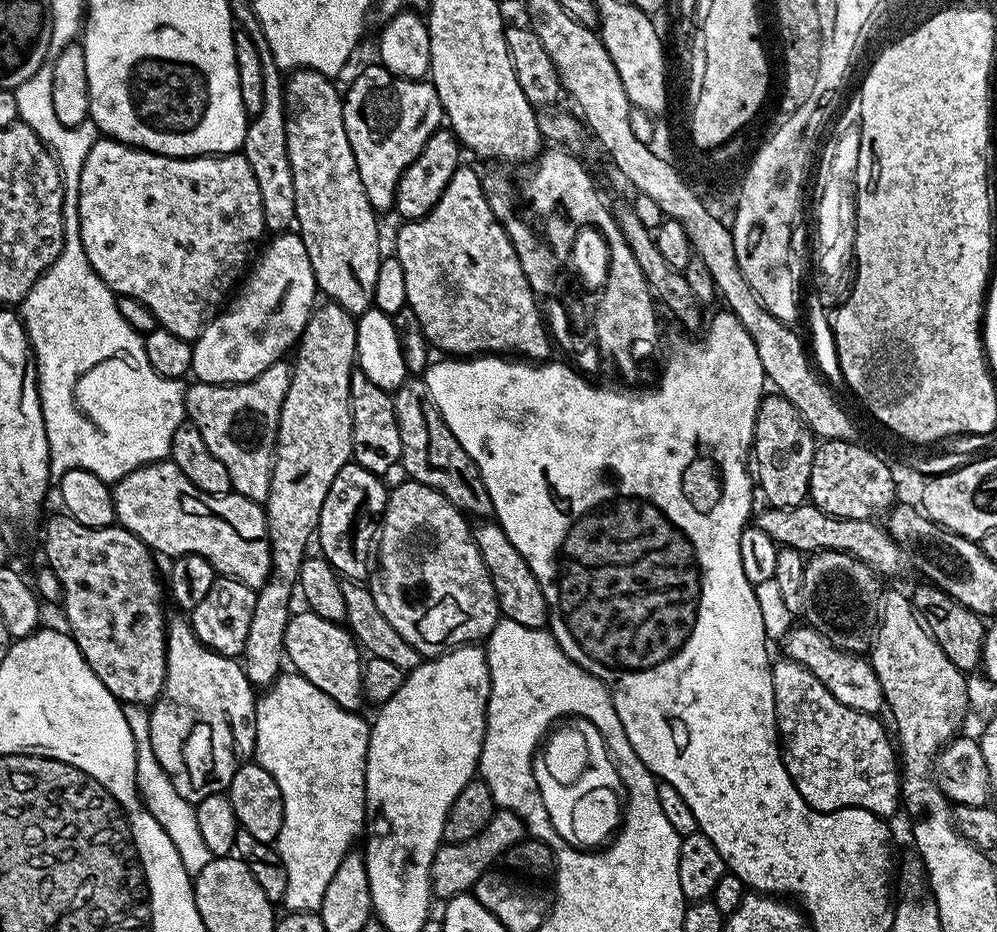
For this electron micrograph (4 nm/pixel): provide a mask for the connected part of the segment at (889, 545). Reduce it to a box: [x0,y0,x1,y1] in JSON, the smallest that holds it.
[754,502,906,578]

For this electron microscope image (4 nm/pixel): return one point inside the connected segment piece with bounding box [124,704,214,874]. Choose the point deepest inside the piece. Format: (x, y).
(177, 815)

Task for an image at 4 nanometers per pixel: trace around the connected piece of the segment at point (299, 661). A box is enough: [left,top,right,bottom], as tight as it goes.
[284,610,365,710]

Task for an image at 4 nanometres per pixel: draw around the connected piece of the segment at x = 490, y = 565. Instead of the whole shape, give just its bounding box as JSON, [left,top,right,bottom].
[474,522,548,628]

